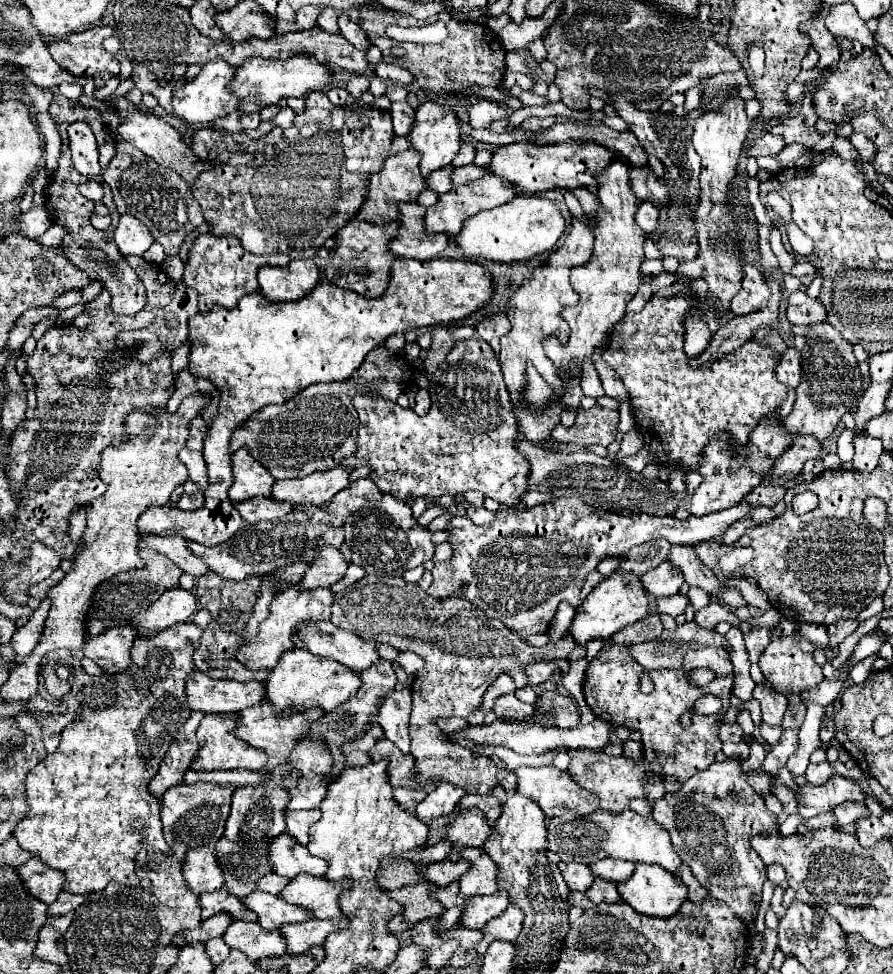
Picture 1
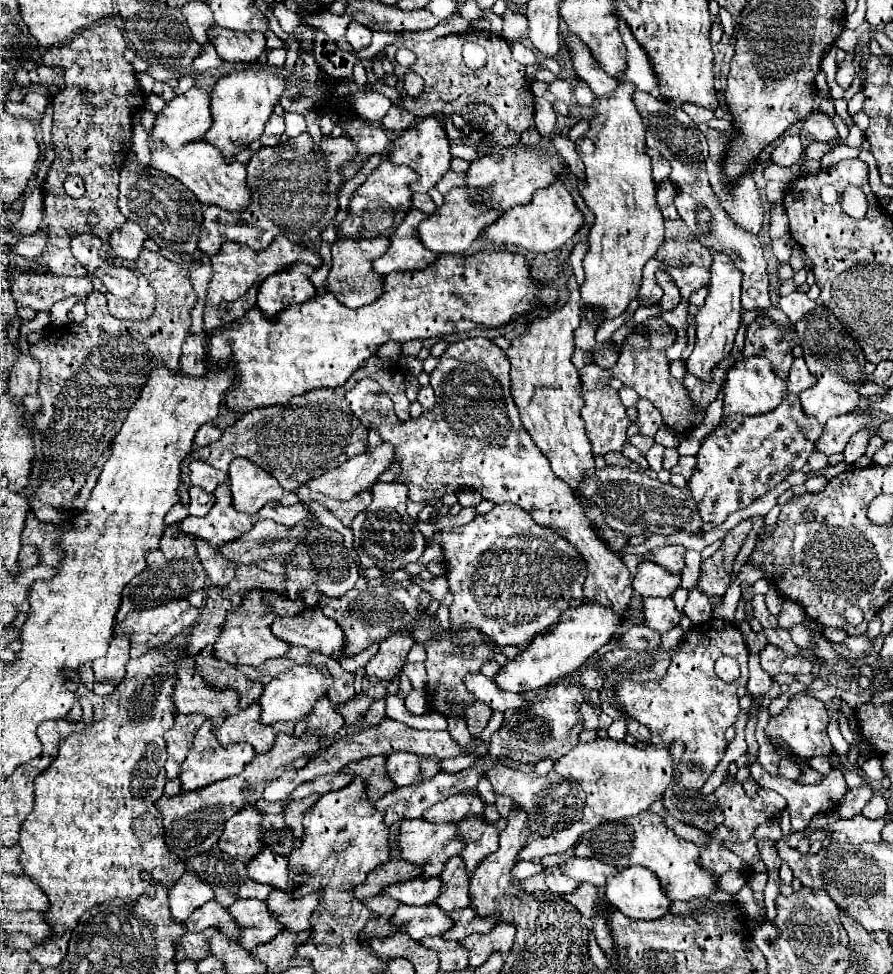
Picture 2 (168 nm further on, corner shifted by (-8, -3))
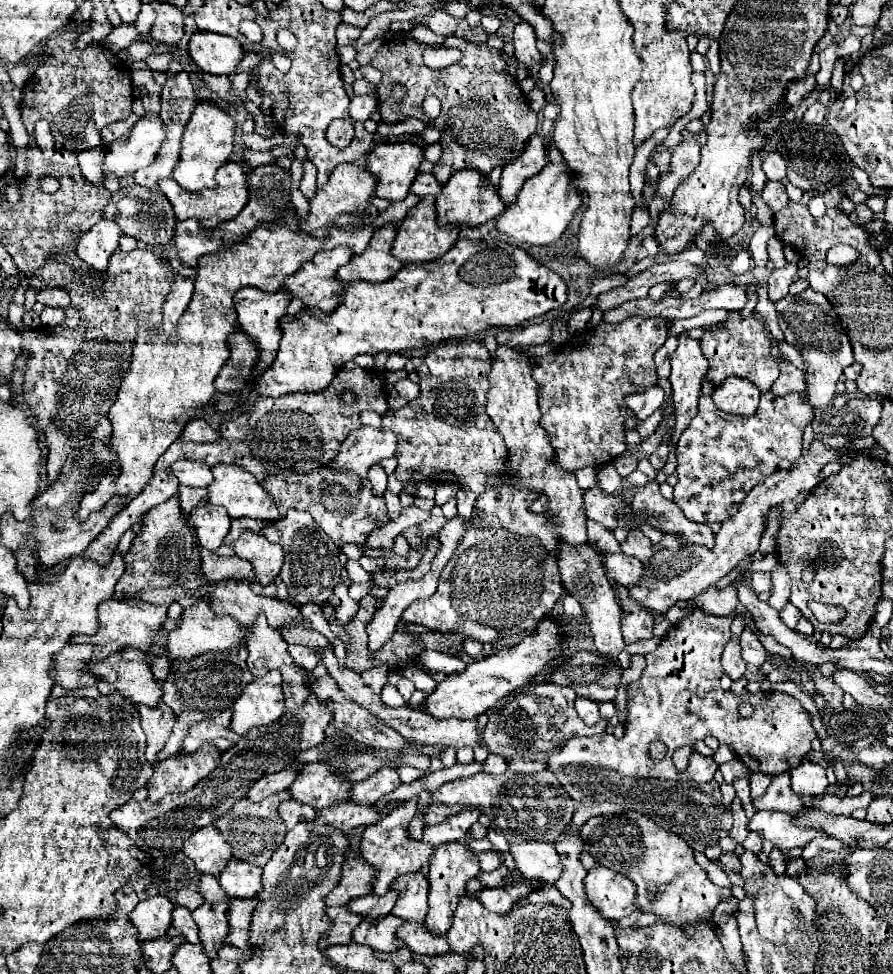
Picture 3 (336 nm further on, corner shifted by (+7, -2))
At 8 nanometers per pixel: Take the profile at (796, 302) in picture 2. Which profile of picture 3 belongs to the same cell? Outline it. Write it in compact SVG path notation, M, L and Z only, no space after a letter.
M788 263L784 269L774 269L770 279L768 279L768 295L770 301L778 301L782 297L788 295L788 287L792 285L794 277L796 277L796 265Z

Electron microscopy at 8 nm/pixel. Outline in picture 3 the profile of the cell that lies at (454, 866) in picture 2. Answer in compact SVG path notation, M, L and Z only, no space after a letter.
M420 871L404 873L392 889L398 891L398 901L390 913L408 923L422 923L428 911L428 879Z

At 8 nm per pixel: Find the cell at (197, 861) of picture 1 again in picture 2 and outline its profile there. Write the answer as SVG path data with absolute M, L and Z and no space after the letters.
M185 872L169 890L171 914L177 922L185 922L193 910L215 898L215 890L205 880L199 880L195 872Z

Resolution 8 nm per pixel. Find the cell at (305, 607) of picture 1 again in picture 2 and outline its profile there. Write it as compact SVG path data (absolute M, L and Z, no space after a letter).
M251 590L249 596L243 598L243 606L227 618L227 624L221 630L219 640L213 644L215 656L229 664L249 664L249 666L261 666L269 658L281 658L289 652L291 646L273 636L271 624L275 622L275 618L291 618L303 612L307 612L307 606L301 598L291 600L273 590Z

